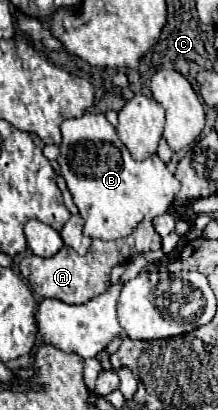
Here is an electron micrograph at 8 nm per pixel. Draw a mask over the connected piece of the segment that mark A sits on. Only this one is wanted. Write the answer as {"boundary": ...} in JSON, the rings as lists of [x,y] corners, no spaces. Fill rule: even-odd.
{"boundary":[[[148,220],[148,222],[140,222],[140,226],[128,238],[120,238],[120,240],[112,240],[112,242],[94,240],[90,250],[84,256],[76,254],[68,246],[64,246],[58,254],[54,254],[50,258],[40,258],[40,256],[30,254],[20,262],[20,272],[24,278],[30,280],[32,290],[38,296],[56,298],[66,304],[84,304],[92,296],[102,294],[110,286],[110,270],[116,264],[126,264],[138,254],[144,254],[150,250],[160,250],[160,248],[162,248],[162,238],[154,230],[154,224]]]}

